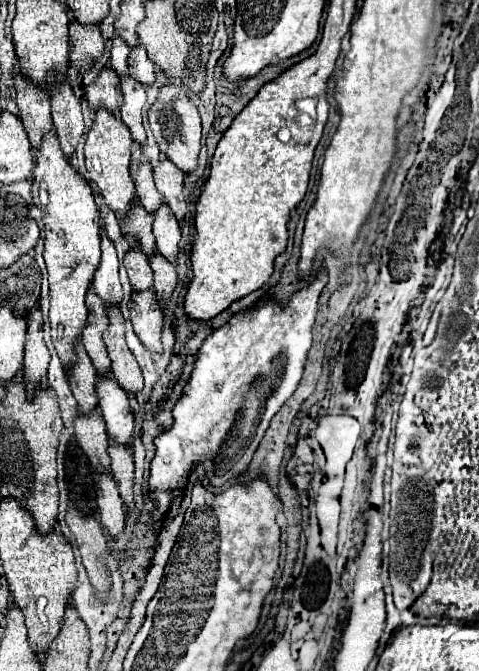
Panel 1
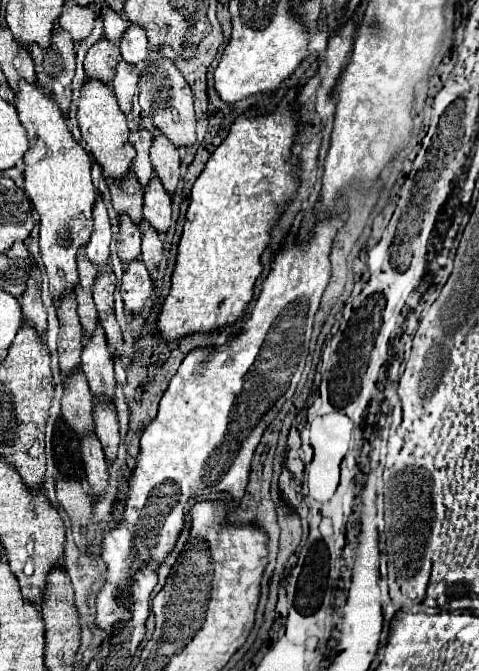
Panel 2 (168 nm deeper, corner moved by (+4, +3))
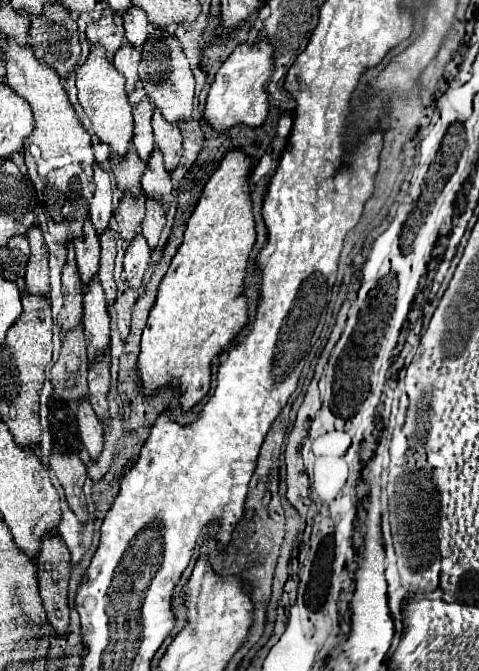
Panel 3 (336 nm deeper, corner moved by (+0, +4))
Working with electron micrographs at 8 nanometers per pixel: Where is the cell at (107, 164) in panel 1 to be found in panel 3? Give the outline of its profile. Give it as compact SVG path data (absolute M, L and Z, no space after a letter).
M101 45L91 47L91 53L77 69L77 91L79 91L79 105L83 107L85 115L91 119L91 127L101 143L109 145L119 157L123 157L133 141L133 117L131 105L127 103L127 93L121 75L113 67L113 61L105 57Z

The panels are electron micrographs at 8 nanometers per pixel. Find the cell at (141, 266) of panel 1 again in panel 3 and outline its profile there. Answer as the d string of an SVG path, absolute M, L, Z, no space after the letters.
M123 195L119 201L119 207L115 211L115 221L119 227L119 235L123 241L131 243L137 233L141 233L141 225L145 219L145 195L133 197L133 195Z

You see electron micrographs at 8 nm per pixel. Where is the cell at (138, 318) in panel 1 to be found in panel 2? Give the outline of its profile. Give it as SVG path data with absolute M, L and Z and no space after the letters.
M135 260L133 264L127 264L121 278L121 296L127 310L137 314L151 292L153 292L153 282L143 260Z

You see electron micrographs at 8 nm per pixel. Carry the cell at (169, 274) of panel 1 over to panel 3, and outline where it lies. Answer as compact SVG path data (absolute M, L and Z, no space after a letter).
M147 199L147 215L145 215L141 233L147 239L151 249L157 247L163 227L165 227L165 207L161 207L161 203L149 203L149 199Z

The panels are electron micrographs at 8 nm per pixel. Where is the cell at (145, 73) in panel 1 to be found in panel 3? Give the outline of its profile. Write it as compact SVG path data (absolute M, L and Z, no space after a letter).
M131 7L129 13L123 15L125 39L127 39L133 47L141 49L143 43L147 41L147 25L149 25L149 21L147 21L145 11L141 11L139 7Z

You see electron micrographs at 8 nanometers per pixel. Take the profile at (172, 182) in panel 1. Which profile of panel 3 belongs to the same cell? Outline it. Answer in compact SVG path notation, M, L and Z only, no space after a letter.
M155 109L153 113L153 133L155 133L155 145L163 153L163 161L167 171L173 171L183 155L183 145L181 145L181 133L179 127L173 123L165 123L163 115Z

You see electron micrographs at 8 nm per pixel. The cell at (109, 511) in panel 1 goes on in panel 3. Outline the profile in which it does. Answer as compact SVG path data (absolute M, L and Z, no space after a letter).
M83 399L79 403L79 411L77 411L77 425L79 425L79 433L81 433L81 441L85 445L85 449L89 451L89 457L93 461L99 459L101 451L103 451L103 425L97 419L95 411L89 407L89 401Z

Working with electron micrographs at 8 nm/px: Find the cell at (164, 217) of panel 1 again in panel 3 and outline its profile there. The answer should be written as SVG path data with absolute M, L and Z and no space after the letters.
M153 151L149 163L147 163L147 169L143 173L143 179L141 179L141 187L143 187L143 193L147 195L147 199L155 199L159 203L171 203L173 201L173 187L171 187L171 177L163 165L163 159L161 159L161 151Z

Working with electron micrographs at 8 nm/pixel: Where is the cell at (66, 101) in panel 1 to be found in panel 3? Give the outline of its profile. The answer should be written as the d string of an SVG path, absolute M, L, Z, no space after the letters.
M51 3L49 7L45 7L45 15L37 15L37 19L31 19L29 45L33 47L39 61L51 65L59 73L59 77L69 77L75 71L75 63L79 61L81 53L77 21L65 11L65 7L61 7L61 3Z

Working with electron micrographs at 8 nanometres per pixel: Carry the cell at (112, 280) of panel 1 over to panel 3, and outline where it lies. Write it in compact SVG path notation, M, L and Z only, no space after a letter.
M95 165L95 175L93 175L93 181L95 181L95 195L93 195L93 203L91 203L91 223L93 227L103 233L107 231L109 227L109 221L113 217L113 209L111 209L111 181L109 181L109 175L99 167Z

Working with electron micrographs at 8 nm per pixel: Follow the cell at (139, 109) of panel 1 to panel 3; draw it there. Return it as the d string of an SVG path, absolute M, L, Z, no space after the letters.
M123 43L121 49L113 57L115 69L125 77L125 91L127 93L131 93L139 81L139 75L137 75L139 61L141 61L141 51L137 51L135 47L129 47L129 43Z

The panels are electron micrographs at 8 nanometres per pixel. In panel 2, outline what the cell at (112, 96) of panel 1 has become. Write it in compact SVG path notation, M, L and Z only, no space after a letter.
M101 38L87 50L85 74L89 78L97 78L105 84L111 84L115 76L115 66L119 64L119 60L121 60L121 54L119 54L117 44Z

